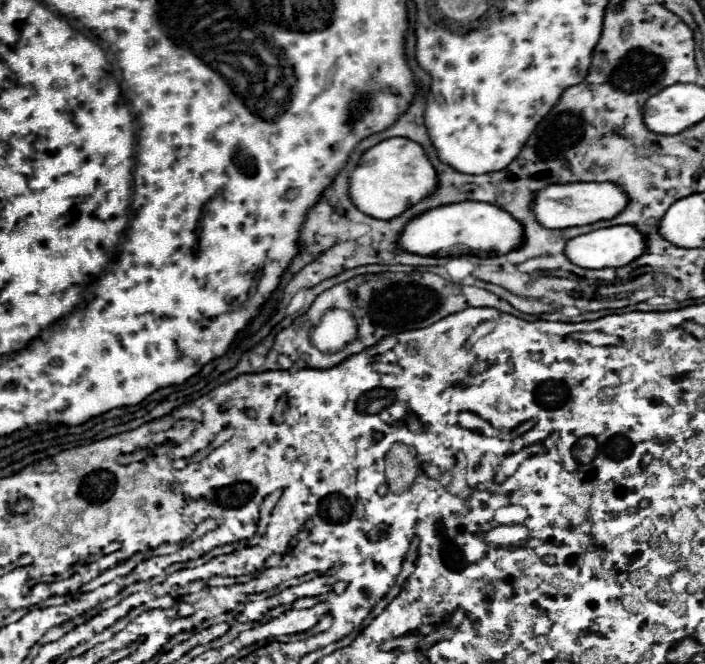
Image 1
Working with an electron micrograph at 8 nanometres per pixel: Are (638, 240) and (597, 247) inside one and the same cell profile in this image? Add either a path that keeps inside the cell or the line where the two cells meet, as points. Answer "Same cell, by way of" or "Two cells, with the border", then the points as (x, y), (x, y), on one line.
Same cell, by way of (617, 240)

